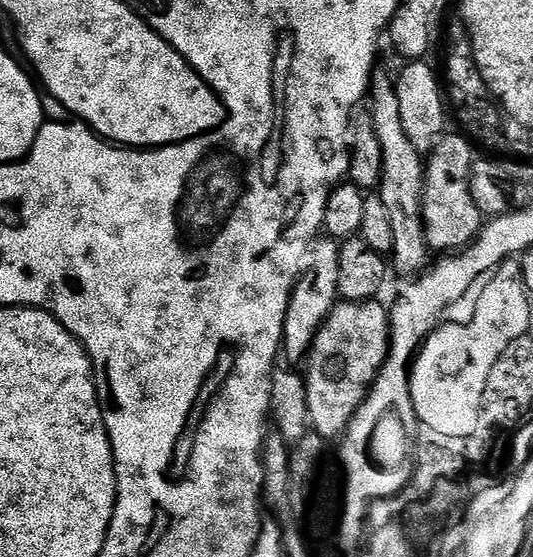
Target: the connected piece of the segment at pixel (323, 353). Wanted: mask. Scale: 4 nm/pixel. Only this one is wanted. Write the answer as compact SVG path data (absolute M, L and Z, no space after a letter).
M379 301L336 303L315 335L305 360L307 418L314 434L331 441L346 432L390 352L391 320L386 306L383 308Z

